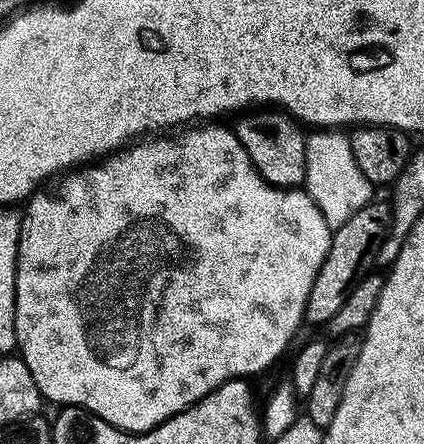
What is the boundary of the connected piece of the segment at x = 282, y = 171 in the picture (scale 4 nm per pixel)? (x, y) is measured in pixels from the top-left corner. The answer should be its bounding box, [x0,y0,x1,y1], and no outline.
[233,111,308,189]

